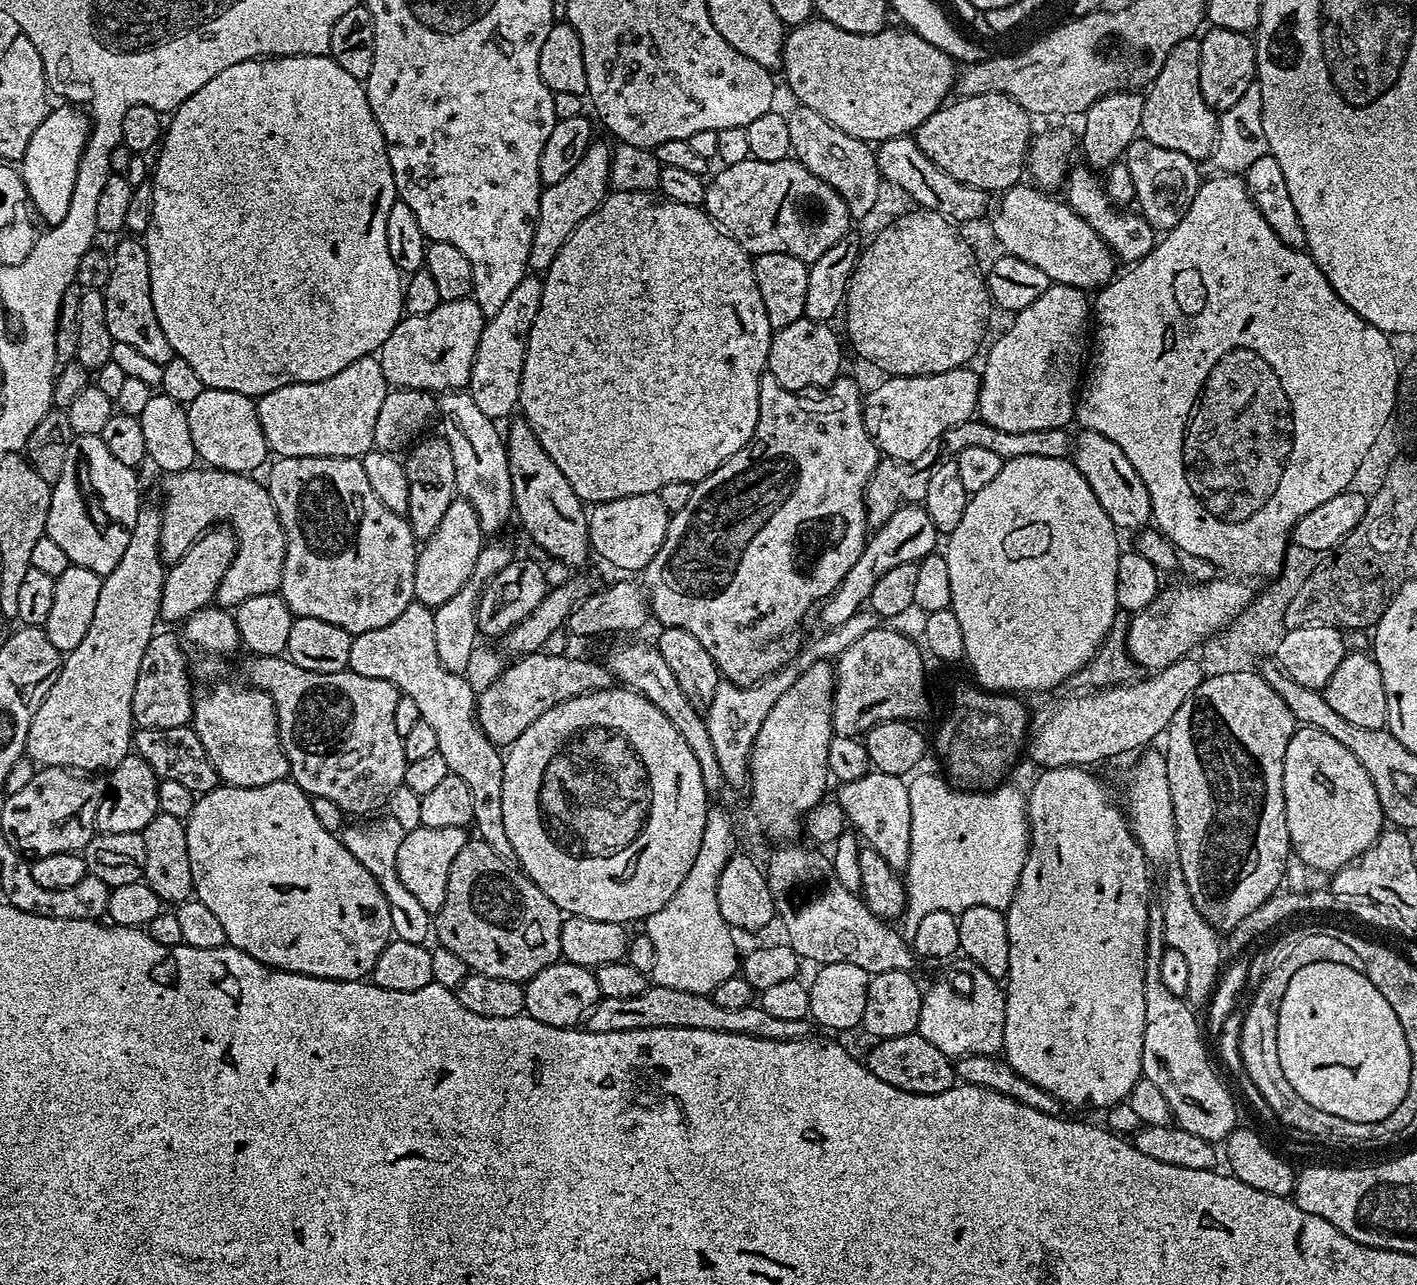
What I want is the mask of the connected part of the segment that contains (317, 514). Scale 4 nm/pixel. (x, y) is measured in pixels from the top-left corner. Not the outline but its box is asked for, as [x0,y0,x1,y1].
[266,456,418,636]

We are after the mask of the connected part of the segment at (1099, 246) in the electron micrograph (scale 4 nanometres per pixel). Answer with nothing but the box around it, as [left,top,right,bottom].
[991,182,1118,290]

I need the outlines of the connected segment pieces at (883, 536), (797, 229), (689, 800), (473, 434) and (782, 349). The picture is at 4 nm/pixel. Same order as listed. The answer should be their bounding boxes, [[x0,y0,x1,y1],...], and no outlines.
[[819,503,938,629],[703,158,854,266],[502,686,710,926],[438,390,514,534],[767,319,841,392]]

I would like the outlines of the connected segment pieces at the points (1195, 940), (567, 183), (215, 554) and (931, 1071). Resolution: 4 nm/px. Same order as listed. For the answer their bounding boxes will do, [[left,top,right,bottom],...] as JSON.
[[1161,866,1221,1005],[528,147,610,274],[160,526,236,622],[866,1031,958,1096]]

